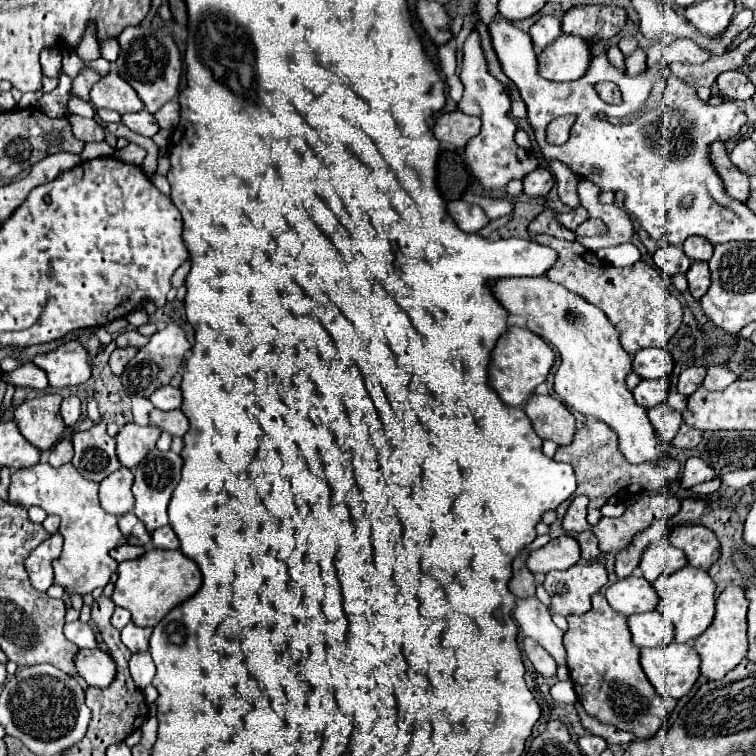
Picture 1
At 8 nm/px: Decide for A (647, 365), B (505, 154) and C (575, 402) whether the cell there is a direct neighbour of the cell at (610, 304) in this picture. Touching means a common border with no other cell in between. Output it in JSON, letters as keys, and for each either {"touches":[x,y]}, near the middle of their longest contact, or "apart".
{"A":{"touches":[644,348]},"B":"apart","C":{"touches":[597,308]}}

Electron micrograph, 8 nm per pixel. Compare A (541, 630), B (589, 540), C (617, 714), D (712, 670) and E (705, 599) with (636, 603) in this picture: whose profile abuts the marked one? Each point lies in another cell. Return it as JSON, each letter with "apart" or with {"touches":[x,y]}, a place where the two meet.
{"A":"apart","B":"apart","C":{"touches":[614,608]},"D":"apart","E":{"touches":[657,595]}}

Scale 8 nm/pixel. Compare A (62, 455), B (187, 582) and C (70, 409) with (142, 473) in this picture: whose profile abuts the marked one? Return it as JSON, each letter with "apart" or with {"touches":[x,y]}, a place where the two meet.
{"A":"apart","B":{"touches":[159,527]},"C":"apart"}

